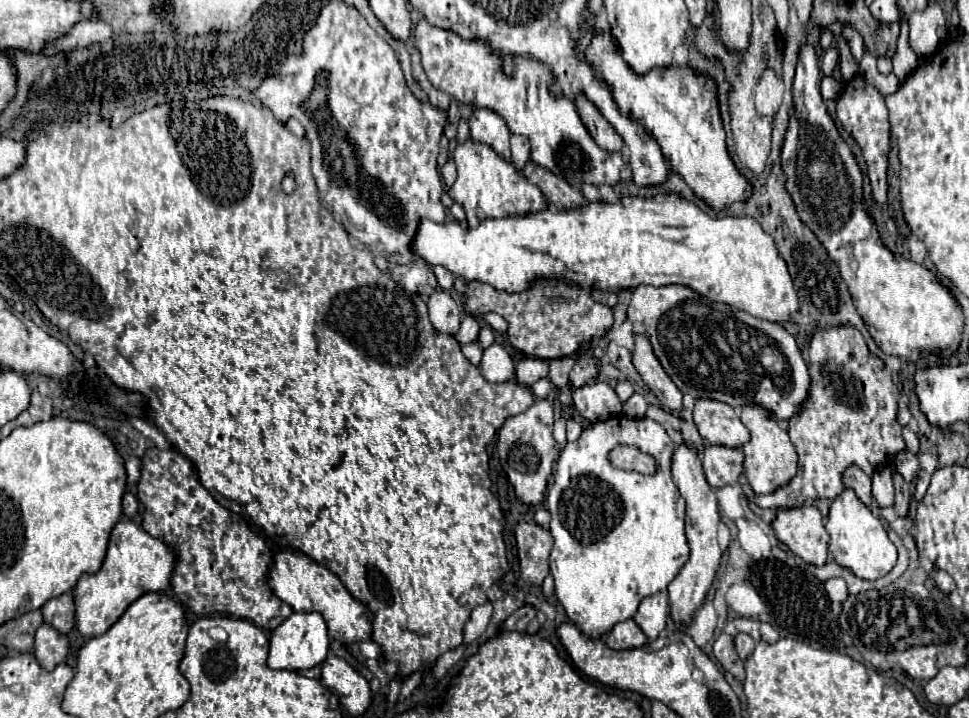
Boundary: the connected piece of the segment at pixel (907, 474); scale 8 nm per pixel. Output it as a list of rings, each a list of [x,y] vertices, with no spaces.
[[[901,451],[897,457],[895,457],[895,469],[903,475],[903,479],[907,481],[907,483],[911,483],[913,479],[915,479],[915,475],[917,475],[917,471],[919,471],[919,459],[917,459],[917,455],[915,453],[911,453],[911,451]]]

